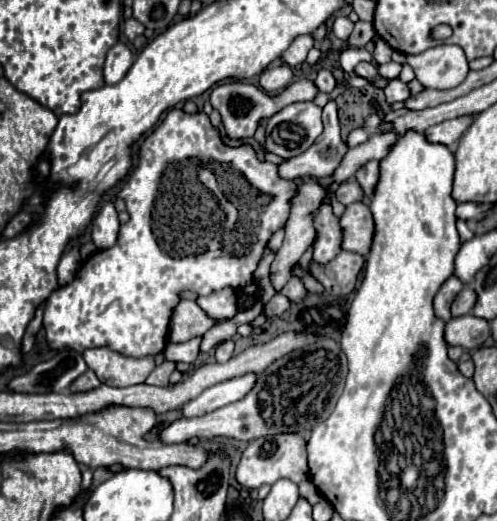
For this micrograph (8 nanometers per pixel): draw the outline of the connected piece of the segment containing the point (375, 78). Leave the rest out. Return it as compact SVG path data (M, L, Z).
M360 62L358 66L356 66L356 74L358 76L364 76L364 78L368 78L368 80L372 80L376 86L380 86L380 88L384 88L388 82L378 74L378 70L376 70L376 66L374 64L370 64L370 62Z

